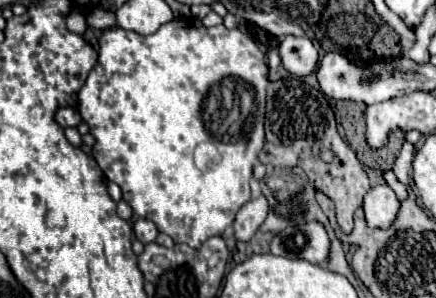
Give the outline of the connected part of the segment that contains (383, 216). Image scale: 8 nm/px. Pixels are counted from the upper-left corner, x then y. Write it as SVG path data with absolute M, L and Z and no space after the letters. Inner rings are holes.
M375 185L367 191L363 199L363 211L369 227L385 229L395 221L395 213L399 209L399 199L395 197L389 185Z

